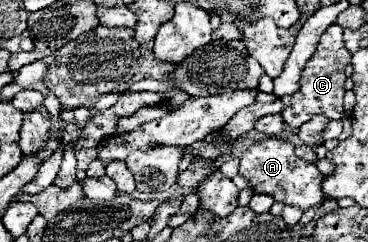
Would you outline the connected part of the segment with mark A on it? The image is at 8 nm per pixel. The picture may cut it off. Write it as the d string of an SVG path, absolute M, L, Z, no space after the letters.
M269 138L269 140L263 140L263 142L251 144L241 156L239 174L245 176L251 182L253 192L269 194L277 202L283 202L283 204L289 204L289 206L297 206L303 212L307 212L309 208L319 206L325 200L325 196L321 192L323 174L319 172L315 162L307 162L307 160L295 158L291 142Z

